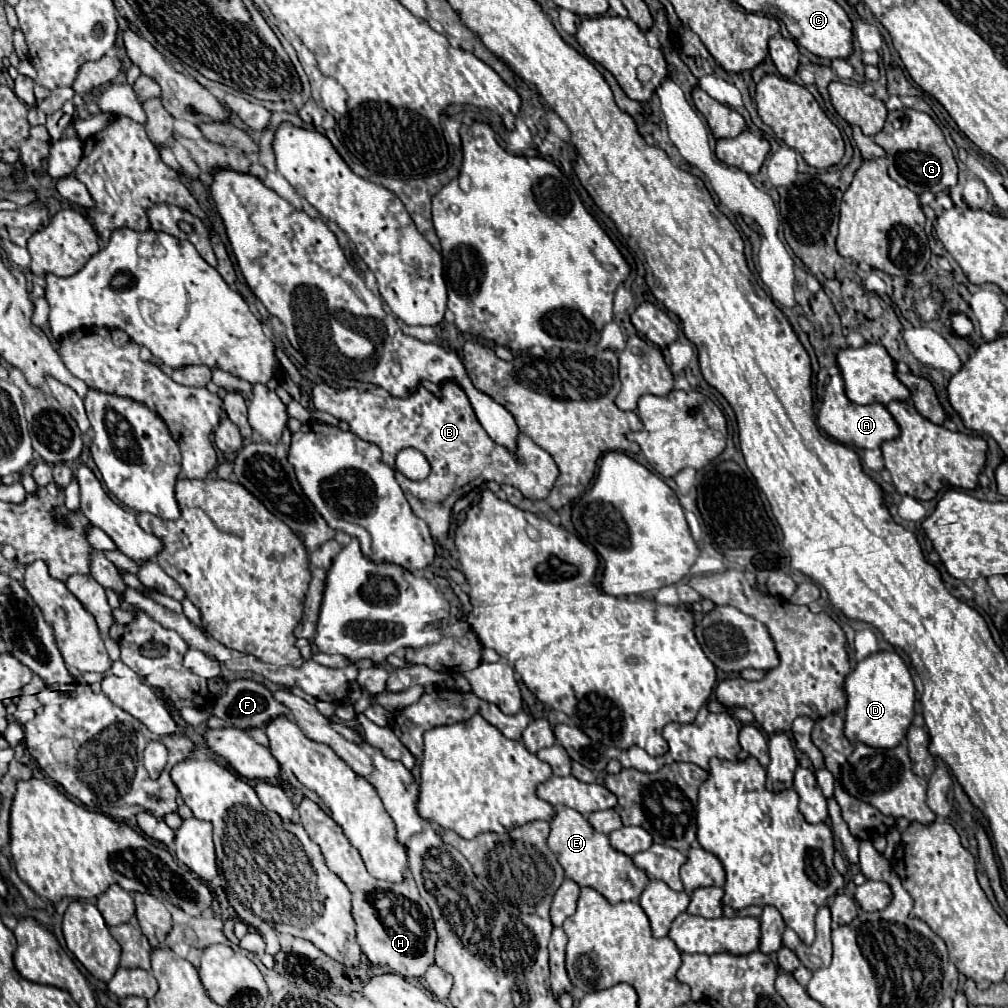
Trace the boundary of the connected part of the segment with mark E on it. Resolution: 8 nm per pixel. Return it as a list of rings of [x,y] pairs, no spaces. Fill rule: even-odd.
[[[557,807],[551,819],[551,833],[547,839],[549,849],[557,855],[557,861],[565,869],[565,875],[579,883],[579,887],[597,889],[609,903],[639,901],[641,891],[649,885],[651,877],[641,871],[633,859],[611,847],[609,837],[591,827],[591,823],[571,807]]]

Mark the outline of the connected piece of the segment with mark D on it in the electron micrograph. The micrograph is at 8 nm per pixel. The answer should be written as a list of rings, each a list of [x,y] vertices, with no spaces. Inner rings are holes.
[[[877,651],[859,661],[845,679],[845,693],[847,711],[843,731],[847,739],[883,749],[899,745],[915,715],[915,685],[905,661],[895,651]]]

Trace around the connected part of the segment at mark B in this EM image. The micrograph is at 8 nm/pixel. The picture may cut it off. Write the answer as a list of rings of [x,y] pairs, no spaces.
[[[445,381],[441,385],[441,397],[429,393],[423,385],[413,389],[413,395],[405,399],[395,399],[391,395],[375,395],[371,391],[351,389],[335,389],[327,383],[313,385],[313,405],[319,411],[327,411],[341,421],[349,423],[349,429],[361,439],[375,443],[383,451],[383,461],[395,469],[395,455],[405,447],[419,449],[429,465],[431,473],[423,481],[411,481],[403,473],[395,471],[395,477],[403,489],[403,493],[411,493],[419,499],[437,503],[445,501],[451,491],[481,479],[481,481],[497,481],[499,485],[511,485],[519,489],[527,499],[545,499],[553,483],[559,475],[557,465],[551,455],[537,447],[527,435],[519,435],[517,455],[523,463],[517,461],[505,447],[493,443],[485,429],[479,425],[473,407],[465,395],[465,391],[455,381]]]

